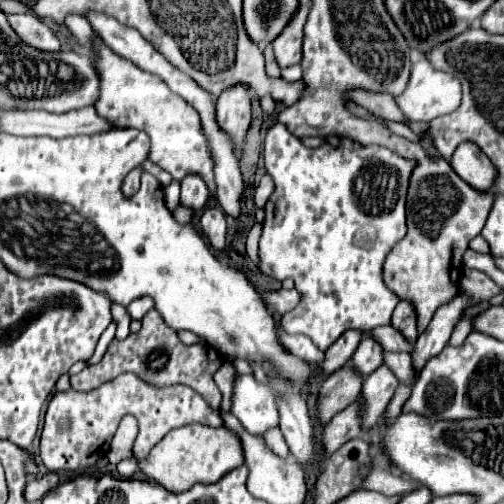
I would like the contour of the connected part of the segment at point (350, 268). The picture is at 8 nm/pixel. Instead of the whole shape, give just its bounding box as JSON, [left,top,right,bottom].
[258,122,416,350]

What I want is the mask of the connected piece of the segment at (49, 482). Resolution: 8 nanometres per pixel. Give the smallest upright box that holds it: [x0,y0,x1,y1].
[26,472,58,502]

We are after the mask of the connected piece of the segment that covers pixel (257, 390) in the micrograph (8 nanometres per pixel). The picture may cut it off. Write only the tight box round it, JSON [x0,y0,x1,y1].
[232,374,282,434]

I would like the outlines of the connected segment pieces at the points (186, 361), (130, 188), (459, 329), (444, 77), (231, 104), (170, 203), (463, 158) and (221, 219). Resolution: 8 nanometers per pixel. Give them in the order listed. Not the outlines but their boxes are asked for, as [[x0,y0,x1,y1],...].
[[72,318,222,408],[124,170,140,196],[450,320,472,346],[394,58,462,122],[216,84,252,150],[164,180,180,210],[450,142,494,190],[200,208,226,250]]

